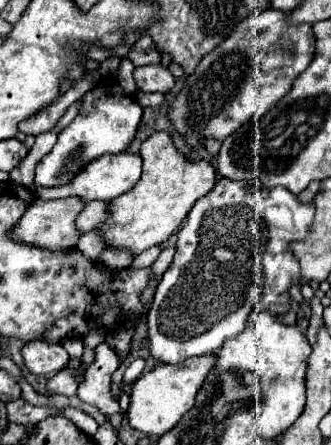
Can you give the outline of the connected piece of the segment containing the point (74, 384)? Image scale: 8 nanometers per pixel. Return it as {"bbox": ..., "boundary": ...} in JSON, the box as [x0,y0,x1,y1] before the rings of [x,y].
{"bbox":[47,368,83,396],"boundary":[[[65,368],[63,372],[59,372],[53,378],[49,378],[47,390],[51,392],[51,396],[55,396],[55,394],[75,396],[75,392],[77,392],[77,388],[81,384],[83,384],[83,376],[77,374],[75,368]]]}

